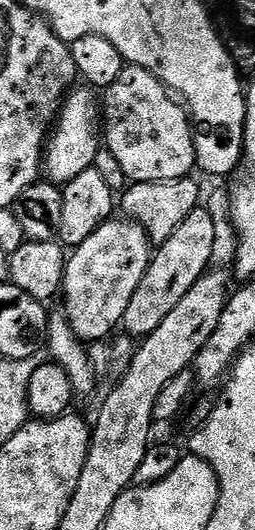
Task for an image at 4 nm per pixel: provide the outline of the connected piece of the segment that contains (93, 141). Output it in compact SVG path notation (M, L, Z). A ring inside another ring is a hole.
M76 87L64 99L64 107L56 118L55 126L46 145L42 166L47 180L67 183L78 179L82 171L97 164L96 156L102 153L102 105L97 94L88 87ZM96 96L96 97L95 97Z

